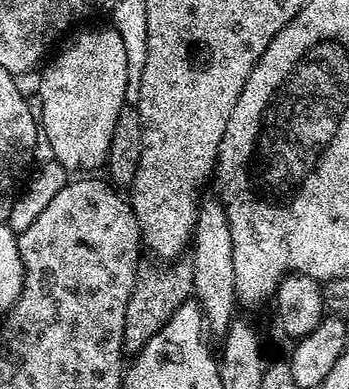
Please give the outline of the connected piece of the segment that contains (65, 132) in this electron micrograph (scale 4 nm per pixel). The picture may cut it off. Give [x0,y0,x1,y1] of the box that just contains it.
[38,28,127,174]

